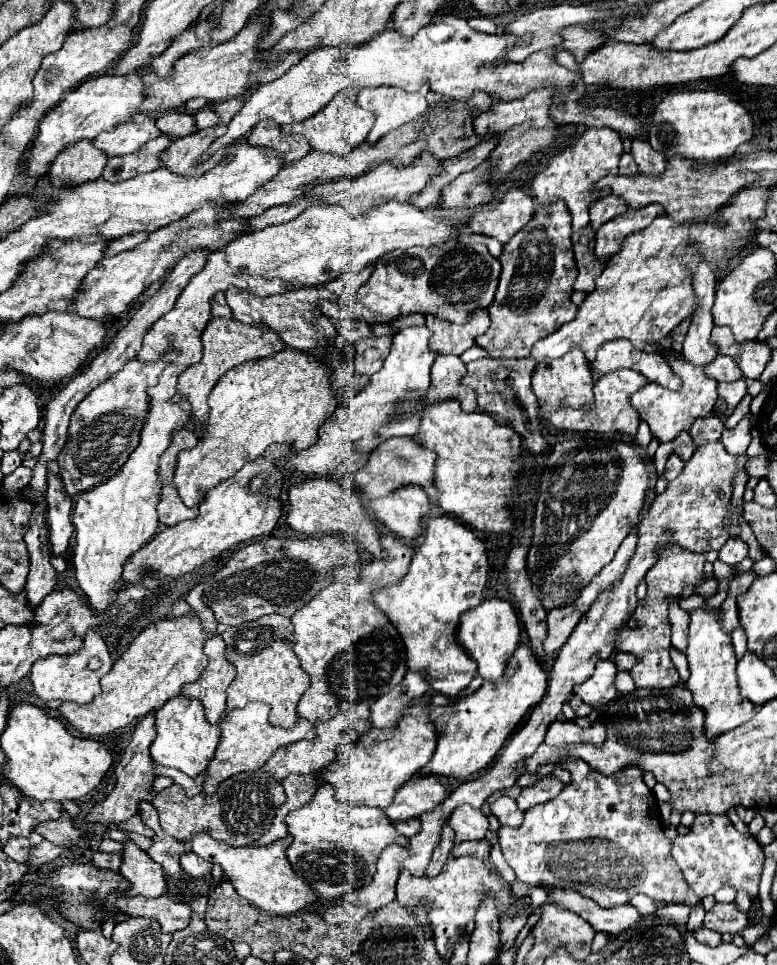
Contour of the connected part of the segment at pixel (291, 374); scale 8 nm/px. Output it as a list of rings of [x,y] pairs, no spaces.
[[[284,349],[270,359],[250,361],[248,365],[238,365],[230,369],[212,389],[208,397],[210,419],[206,425],[200,443],[178,455],[178,467],[174,475],[176,489],[186,507],[194,507],[206,493],[206,489],[216,487],[222,479],[236,475],[244,463],[260,457],[272,443],[294,443],[296,449],[306,449],[318,441],[318,427],[326,421],[326,417],[336,411],[338,397],[332,379],[332,371],[314,351],[296,351]]]

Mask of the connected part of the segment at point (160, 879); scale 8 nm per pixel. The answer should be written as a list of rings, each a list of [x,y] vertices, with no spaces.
[[[108,829],[108,836],[124,842],[124,865],[120,865],[120,875],[130,881],[128,895],[144,895],[144,897],[160,897],[166,891],[164,869],[156,865],[128,835],[117,829]]]

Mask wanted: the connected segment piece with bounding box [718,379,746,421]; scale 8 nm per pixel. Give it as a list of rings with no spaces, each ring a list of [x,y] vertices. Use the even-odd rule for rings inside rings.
[[[738,379],[732,383],[720,383],[718,385],[718,397],[726,403],[726,411],[722,413],[722,421],[726,421],[732,413],[732,409],[742,401],[742,397],[746,395],[746,381]]]

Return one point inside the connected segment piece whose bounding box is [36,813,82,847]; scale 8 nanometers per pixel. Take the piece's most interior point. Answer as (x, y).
(62, 832)

